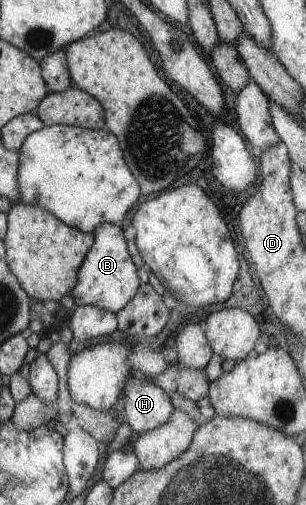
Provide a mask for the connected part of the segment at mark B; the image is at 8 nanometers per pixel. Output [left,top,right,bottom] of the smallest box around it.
[71,223,141,314]

